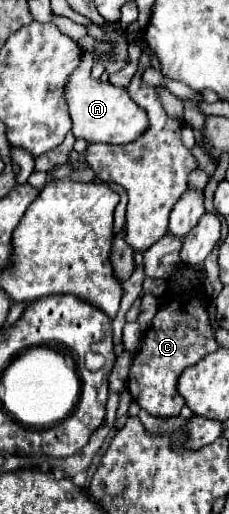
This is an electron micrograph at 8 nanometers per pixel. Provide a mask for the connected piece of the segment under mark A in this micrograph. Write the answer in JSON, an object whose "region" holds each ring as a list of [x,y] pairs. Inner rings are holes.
{"region":[[[91,51],[83,53],[81,65],[75,69],[73,77],[69,77],[67,97],[69,97],[69,113],[73,117],[73,133],[77,139],[85,139],[87,143],[131,143],[139,139],[147,127],[149,119],[145,109],[141,109],[127,93],[125,87],[117,87],[113,83],[101,83],[91,79],[93,55]]]}

